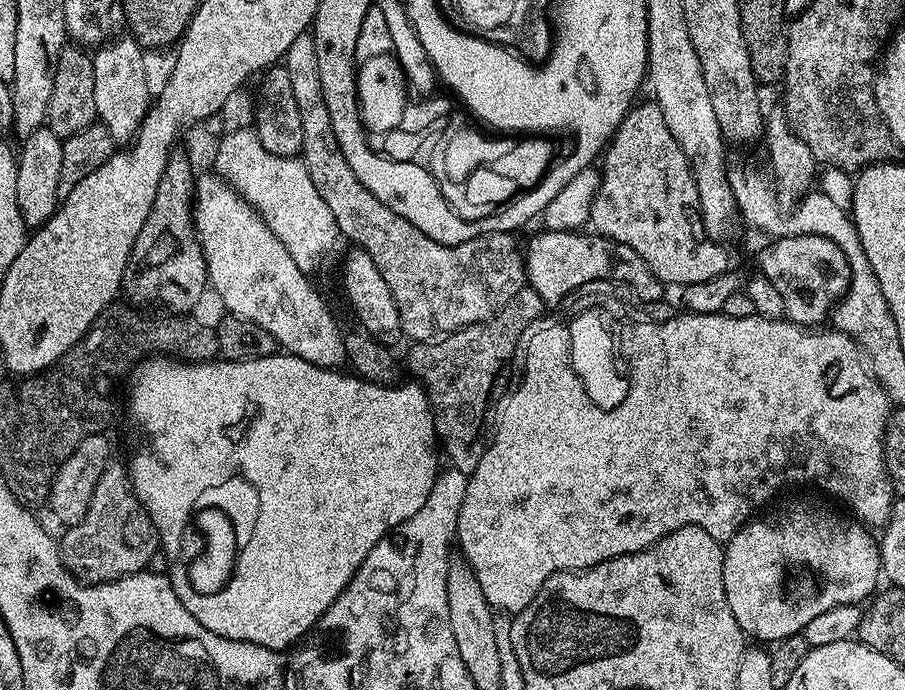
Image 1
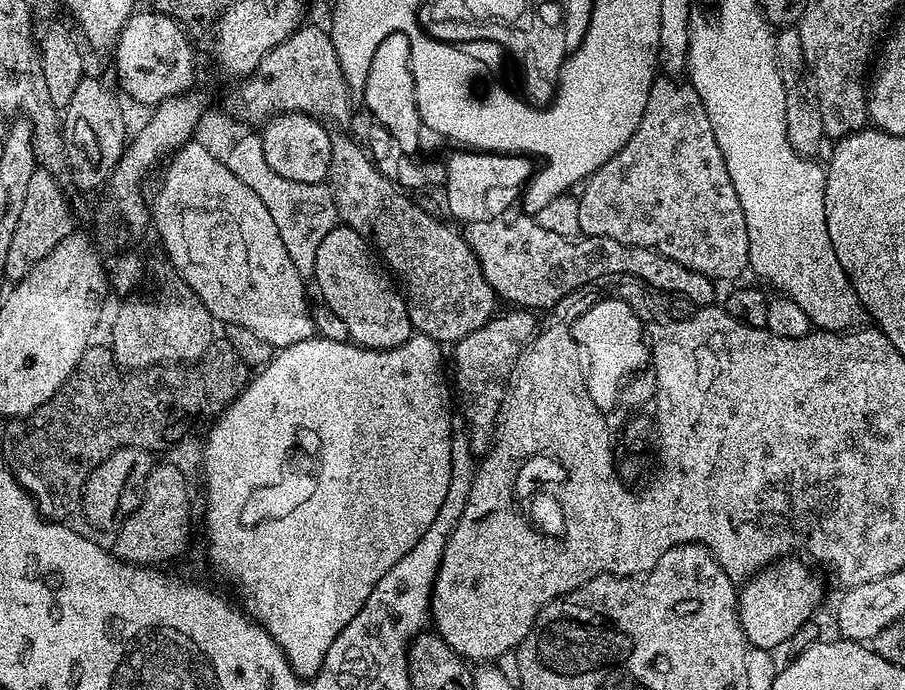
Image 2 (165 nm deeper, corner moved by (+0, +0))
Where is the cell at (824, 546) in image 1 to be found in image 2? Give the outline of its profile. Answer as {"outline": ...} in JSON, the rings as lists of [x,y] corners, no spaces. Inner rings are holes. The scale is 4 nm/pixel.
{"outline":[[[785,558],[743,581],[738,592],[738,611],[740,625],[751,647],[772,650],[816,616],[816,607],[824,596],[824,584],[820,581],[821,573],[807,566],[812,567],[803,559]]]}

